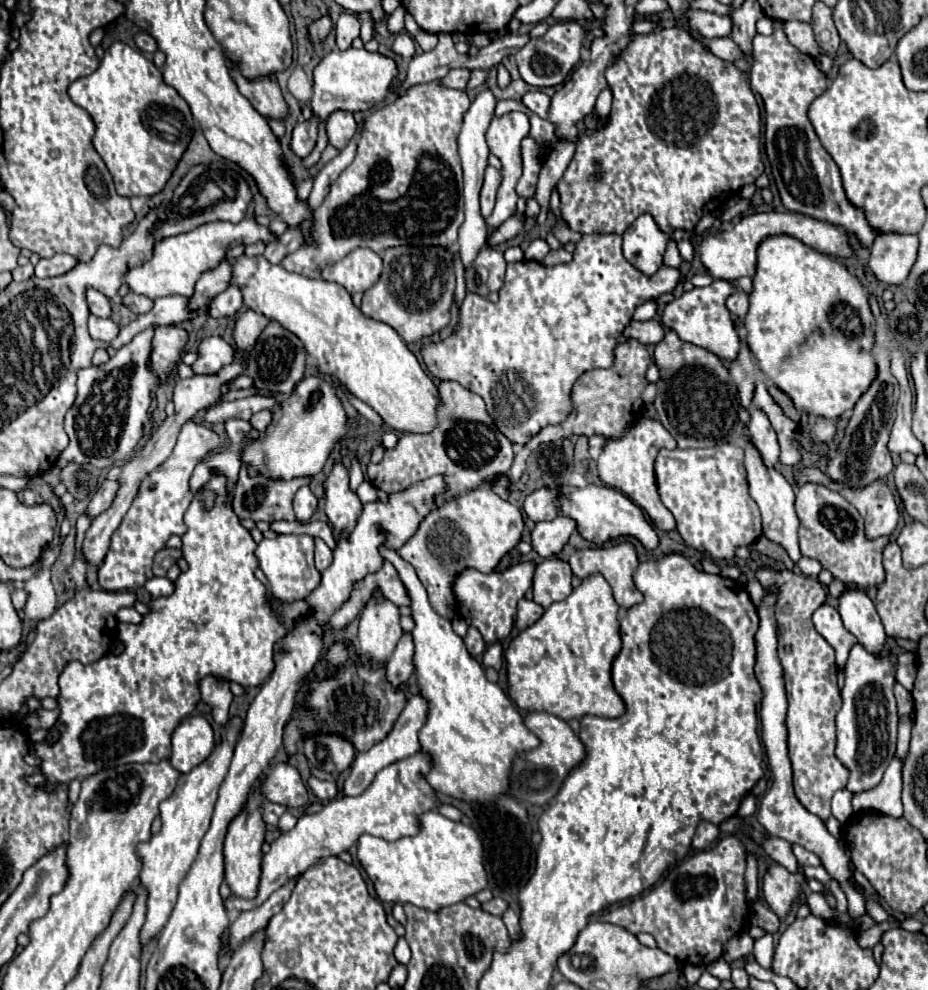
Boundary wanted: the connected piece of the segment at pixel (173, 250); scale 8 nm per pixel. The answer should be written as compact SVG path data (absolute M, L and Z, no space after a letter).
M252 217L240 221L240 223L224 223L224 221L214 221L212 225L200 225L200 229L194 229L192 233L182 233L180 237L168 237L168 241L158 241L152 249L152 257L140 265L132 267L124 275L124 283L132 293L146 295L150 299L162 297L162 295L182 295L190 297L194 293L194 283L198 277L214 269L226 255L226 251L238 243L256 243L256 241L274 241L276 237L262 225L258 225Z

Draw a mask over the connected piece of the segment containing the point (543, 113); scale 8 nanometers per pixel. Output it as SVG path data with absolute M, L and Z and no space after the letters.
M542 91L526 93L526 95L524 95L524 99L522 99L522 103L524 103L528 109L532 109L534 113L538 113L538 115L540 115L540 117L544 117L544 119L548 118L547 112L550 102L551 98Z

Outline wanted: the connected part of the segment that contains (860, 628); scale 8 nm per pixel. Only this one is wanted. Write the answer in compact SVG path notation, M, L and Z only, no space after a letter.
M844 591L838 601L844 627L868 653L880 655L886 649L886 633L872 599L864 591Z

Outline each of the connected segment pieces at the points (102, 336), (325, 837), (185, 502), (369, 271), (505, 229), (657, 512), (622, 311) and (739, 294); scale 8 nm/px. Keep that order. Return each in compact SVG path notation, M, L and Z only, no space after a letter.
M90 315L88 329L92 339L100 339L100 341L112 341L118 335L118 325L112 319L102 319L96 315Z
M416 753L404 761L396 761L390 767L382 769L362 795L342 797L338 801L334 799L326 803L320 813L300 817L296 827L288 833L282 833L270 845L270 853L264 855L258 897L248 901L248 899L230 895L224 903L226 909L246 911L262 905L270 897L270 893L280 889L290 877L302 875L308 867L316 865L324 857L348 851L364 833L382 837L386 841L396 841L400 837L418 833L420 813L426 813L438 807L434 789L424 781L424 777L420 777L420 773L426 773L426 771L428 771L428 757L424 757L424 753Z
M188 421L182 427L172 455L168 461L148 473L148 477L144 477L130 511L124 515L120 527L112 535L106 559L98 569L98 583L104 591L136 591L138 587L144 587L148 579L152 579L154 555L166 547L166 541L172 535L186 533L184 513L196 499L196 493L192 493L188 483L194 467L210 453L220 451L226 445L228 443L222 437L204 425Z
M368 247L354 249L344 259L328 265L322 279L342 285L348 293L364 293L382 273L382 257Z
M520 197L517 201L518 214L514 217L510 217L504 225L500 225L492 235L490 235L490 243L492 245L498 245L498 243L504 243L512 237L518 235L518 231L523 228L522 217L525 216L527 198Z
M642 417L642 419L638 419L638 423L634 423L628 429L628 433L624 437L606 441L604 451L598 457L598 475L604 485L626 493L626 497L630 501L634 501L658 529L672 531L676 527L676 521L672 521L672 513L668 513L668 509L664 509L664 505L660 505L660 497L656 493L656 479L652 473L656 453L664 447L676 449L676 439L664 429L664 425L658 419Z
M616 233L582 235L576 243L574 259L566 265L546 267L536 261L510 263L498 303L488 303L480 295L468 293L460 305L460 327L456 333L438 343L424 345L422 359L432 377L440 381L456 381L480 395L486 403L486 411L496 421L496 427L514 445L524 447L542 427L558 425L570 415L570 391L584 371L614 365L616 339L632 321L634 309L644 301L674 291L678 281L680 271L672 267L660 267L650 277L634 269L624 259L622 237Z
M742 289L736 291L732 297L726 299L726 307L728 307L728 311L732 315L736 315L736 317L742 319L746 315L746 311L748 311L748 295Z

